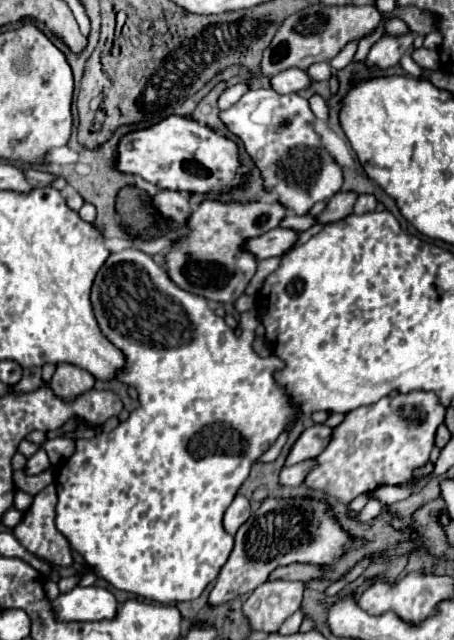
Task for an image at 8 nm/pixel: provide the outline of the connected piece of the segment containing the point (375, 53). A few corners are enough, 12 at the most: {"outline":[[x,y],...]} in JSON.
{"outline":[[415,33],[381,37],[367,65],[387,69],[413,45]]}

